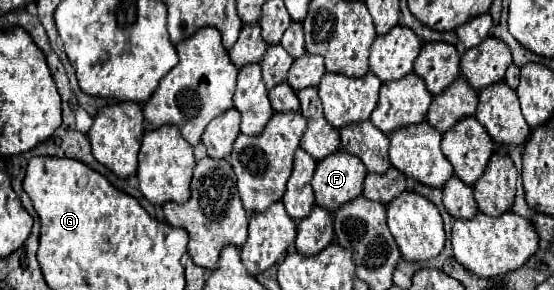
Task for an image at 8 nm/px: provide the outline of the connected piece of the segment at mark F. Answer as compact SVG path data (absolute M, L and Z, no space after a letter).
M344 150L334 152L318 162L312 178L316 206L328 212L338 210L342 204L358 198L364 188L366 168L358 156L350 156Z

